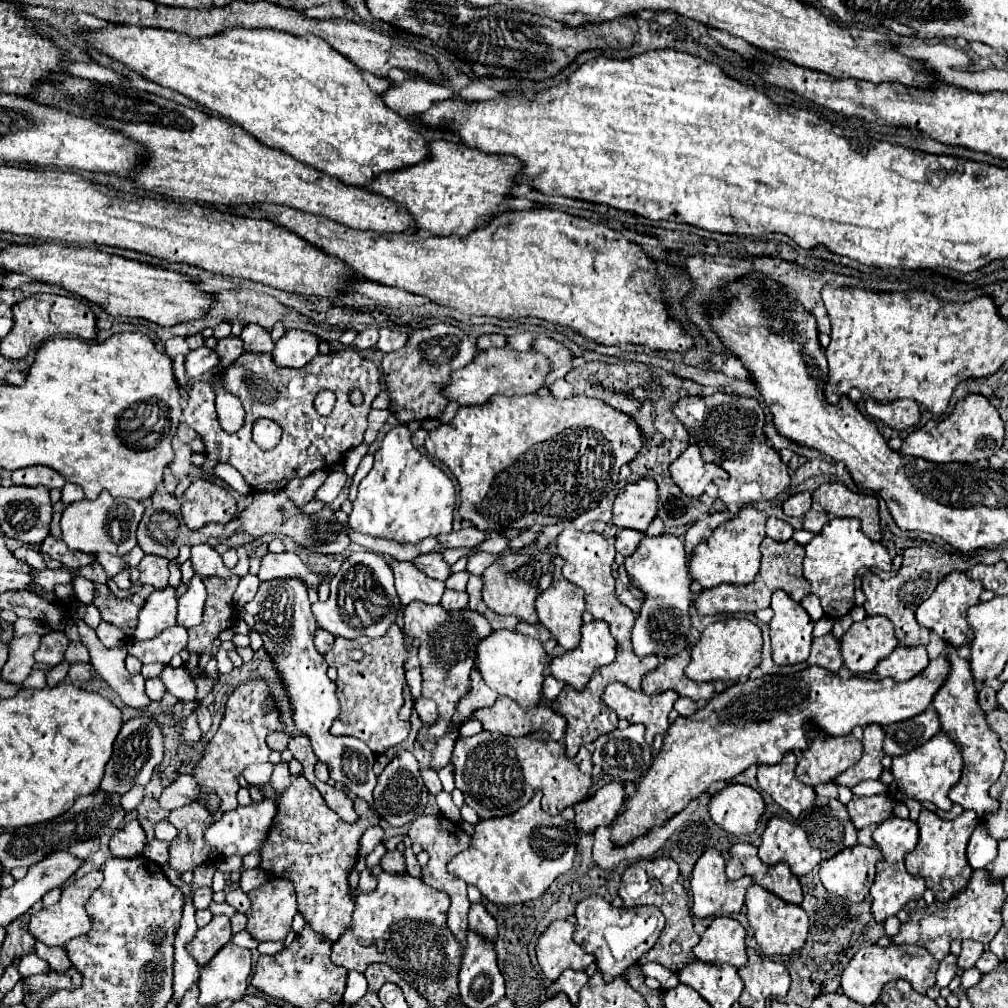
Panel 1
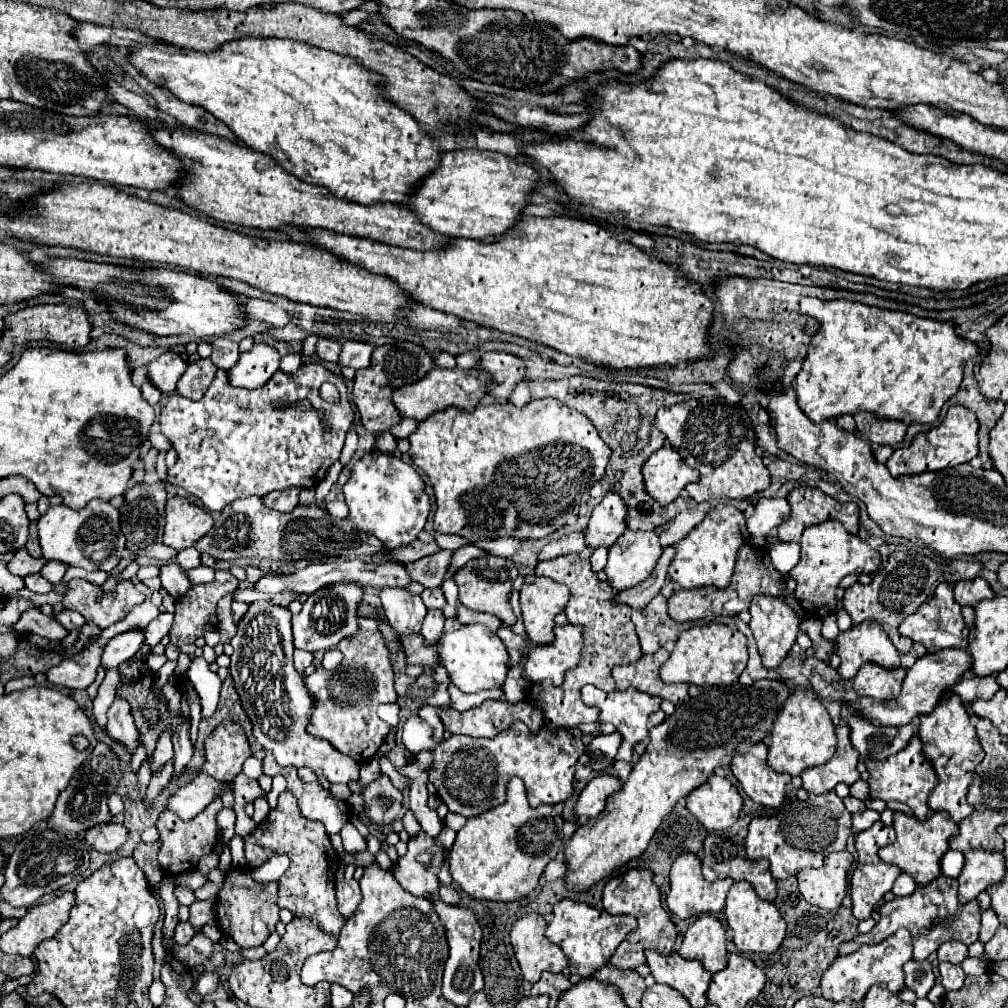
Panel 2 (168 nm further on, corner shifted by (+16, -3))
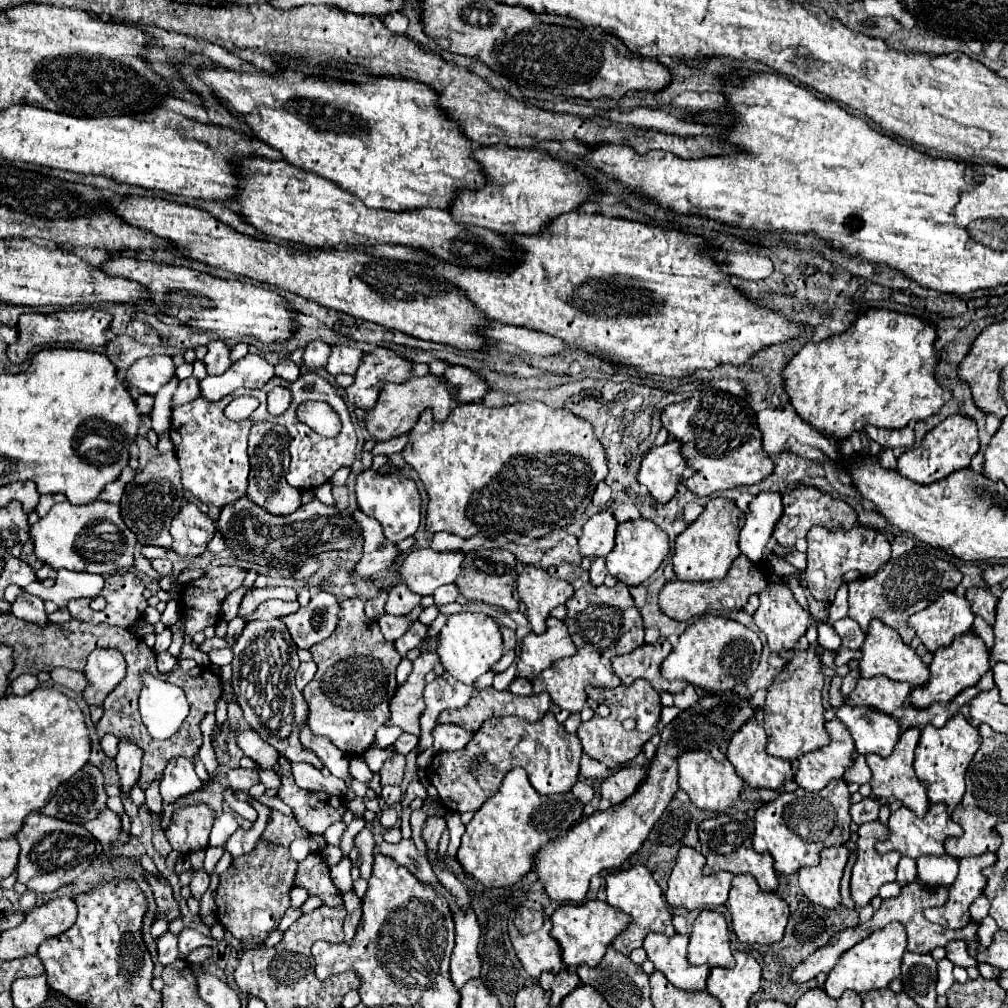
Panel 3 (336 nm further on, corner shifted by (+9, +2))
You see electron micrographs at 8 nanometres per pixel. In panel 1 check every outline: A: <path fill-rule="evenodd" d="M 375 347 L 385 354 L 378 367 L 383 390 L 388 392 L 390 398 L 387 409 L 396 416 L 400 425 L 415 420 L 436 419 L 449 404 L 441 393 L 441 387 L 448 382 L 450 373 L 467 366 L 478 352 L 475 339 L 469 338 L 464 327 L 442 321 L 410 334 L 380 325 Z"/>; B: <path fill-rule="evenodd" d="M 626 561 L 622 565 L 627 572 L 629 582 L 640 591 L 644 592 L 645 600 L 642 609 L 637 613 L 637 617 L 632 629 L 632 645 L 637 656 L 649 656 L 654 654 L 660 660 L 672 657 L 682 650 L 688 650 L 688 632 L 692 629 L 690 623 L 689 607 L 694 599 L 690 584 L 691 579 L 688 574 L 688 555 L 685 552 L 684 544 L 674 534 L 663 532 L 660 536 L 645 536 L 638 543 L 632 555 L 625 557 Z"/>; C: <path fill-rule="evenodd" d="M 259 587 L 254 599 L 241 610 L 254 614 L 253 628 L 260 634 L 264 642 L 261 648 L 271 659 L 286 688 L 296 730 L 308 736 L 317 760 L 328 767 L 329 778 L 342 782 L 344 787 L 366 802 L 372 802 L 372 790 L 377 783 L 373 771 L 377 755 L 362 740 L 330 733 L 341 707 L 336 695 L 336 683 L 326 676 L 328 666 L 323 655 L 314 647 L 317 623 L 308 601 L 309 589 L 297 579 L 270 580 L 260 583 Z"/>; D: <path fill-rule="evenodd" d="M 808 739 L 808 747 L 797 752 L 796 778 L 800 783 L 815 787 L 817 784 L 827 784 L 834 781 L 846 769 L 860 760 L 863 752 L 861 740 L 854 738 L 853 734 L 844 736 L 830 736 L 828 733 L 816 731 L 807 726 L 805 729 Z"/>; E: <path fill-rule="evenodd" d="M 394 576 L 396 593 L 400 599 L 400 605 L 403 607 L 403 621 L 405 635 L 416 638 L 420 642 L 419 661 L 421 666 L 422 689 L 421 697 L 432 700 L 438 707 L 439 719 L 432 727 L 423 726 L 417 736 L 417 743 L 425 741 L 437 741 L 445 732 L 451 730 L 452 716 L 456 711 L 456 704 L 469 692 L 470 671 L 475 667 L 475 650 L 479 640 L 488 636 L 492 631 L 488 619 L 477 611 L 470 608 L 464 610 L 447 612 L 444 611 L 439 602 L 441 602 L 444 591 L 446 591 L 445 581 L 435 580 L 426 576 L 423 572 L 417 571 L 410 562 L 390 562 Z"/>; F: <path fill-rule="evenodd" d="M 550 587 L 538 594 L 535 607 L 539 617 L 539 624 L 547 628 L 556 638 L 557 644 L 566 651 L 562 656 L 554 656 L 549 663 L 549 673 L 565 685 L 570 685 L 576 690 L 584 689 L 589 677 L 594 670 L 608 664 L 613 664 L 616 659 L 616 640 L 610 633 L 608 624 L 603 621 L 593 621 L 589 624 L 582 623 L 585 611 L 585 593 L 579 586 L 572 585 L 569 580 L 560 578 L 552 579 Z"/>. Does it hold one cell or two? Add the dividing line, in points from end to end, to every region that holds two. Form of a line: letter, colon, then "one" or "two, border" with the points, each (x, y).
A: two, border (409, 334), (402, 347), (385, 355)
B: one
C: one
D: one
E: two, border (438, 604), (412, 601), (403, 607)
F: two, border (583, 624), (579, 628), (580, 637), (576, 646), (565, 650)

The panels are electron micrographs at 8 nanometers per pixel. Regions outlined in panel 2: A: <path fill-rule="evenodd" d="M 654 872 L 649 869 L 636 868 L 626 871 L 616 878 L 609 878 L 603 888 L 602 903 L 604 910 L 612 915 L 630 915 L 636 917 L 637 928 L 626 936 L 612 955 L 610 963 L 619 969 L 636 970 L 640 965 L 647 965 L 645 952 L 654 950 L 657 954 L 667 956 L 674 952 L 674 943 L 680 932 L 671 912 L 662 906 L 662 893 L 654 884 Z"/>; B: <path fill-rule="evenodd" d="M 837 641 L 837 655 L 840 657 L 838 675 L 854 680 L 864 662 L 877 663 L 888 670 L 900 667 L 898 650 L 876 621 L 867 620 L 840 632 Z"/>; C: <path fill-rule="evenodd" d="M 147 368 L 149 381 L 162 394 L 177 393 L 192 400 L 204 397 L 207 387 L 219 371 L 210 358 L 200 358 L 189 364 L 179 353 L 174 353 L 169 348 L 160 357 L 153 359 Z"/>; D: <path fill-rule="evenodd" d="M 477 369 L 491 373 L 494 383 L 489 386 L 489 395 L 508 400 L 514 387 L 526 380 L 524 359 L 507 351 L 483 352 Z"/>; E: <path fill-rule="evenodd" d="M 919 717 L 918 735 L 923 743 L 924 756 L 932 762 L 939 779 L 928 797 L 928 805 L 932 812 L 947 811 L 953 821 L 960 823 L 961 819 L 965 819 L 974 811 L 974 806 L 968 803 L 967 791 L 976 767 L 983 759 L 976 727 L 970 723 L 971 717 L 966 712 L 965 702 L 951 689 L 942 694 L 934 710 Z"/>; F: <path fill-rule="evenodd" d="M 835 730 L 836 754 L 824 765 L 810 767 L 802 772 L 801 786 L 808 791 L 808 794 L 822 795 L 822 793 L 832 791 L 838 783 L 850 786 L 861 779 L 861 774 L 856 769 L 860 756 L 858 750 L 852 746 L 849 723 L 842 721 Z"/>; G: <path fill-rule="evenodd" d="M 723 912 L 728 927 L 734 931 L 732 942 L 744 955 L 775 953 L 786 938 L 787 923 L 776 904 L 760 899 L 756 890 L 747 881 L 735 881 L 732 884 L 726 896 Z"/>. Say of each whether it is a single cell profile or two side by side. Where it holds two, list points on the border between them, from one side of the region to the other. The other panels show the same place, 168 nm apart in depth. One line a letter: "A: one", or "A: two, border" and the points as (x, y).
A: one
B: one
C: two, border (189, 364), (181, 374), (176, 385), (176, 392)
D: one
E: one
F: one
G: one

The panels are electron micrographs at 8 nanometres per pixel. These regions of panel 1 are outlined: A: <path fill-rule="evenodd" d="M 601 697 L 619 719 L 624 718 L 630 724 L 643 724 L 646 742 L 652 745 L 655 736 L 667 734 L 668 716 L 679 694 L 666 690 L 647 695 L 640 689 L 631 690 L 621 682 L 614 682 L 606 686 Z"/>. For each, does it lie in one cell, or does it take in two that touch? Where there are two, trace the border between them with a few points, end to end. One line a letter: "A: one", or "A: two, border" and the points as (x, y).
A: one

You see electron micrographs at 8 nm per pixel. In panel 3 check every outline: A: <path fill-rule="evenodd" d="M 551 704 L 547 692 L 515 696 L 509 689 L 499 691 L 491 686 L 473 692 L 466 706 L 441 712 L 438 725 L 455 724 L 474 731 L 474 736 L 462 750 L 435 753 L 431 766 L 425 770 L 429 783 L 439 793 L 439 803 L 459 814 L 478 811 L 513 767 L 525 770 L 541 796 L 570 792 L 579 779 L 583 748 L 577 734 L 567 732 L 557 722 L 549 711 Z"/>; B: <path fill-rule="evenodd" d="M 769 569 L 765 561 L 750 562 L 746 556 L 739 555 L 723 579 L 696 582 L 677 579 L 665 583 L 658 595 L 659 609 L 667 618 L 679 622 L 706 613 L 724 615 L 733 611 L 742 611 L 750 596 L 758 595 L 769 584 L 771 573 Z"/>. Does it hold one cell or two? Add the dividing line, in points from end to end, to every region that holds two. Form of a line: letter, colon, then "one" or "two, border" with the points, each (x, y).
A: two, border (548, 711), (532, 722), (516, 715), (492, 716), (476, 732)
B: one

